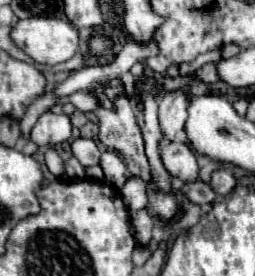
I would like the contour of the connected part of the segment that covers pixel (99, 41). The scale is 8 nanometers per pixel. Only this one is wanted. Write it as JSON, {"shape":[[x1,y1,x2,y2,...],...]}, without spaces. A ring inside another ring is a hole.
{"shape":[[94,36,94,38,90,40,90,48,92,48,92,54,96,54,96,56,106,56,106,54,110,54,112,42,110,42,108,38,98,38,98,36]]}

